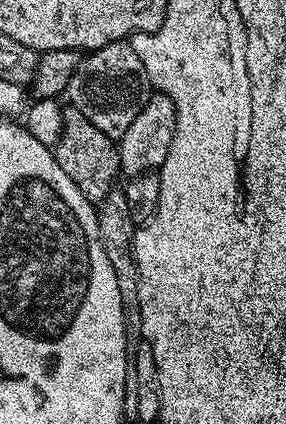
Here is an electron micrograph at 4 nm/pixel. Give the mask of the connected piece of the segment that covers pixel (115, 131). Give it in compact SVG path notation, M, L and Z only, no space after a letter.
M127 40L115 41L101 49L91 50L81 60L78 71L70 79L66 90L71 108L82 111L98 131L106 136L119 139L126 135L126 127L138 119L142 107L146 107L154 90L148 81L146 67L142 67L142 59L134 55L134 47Z

